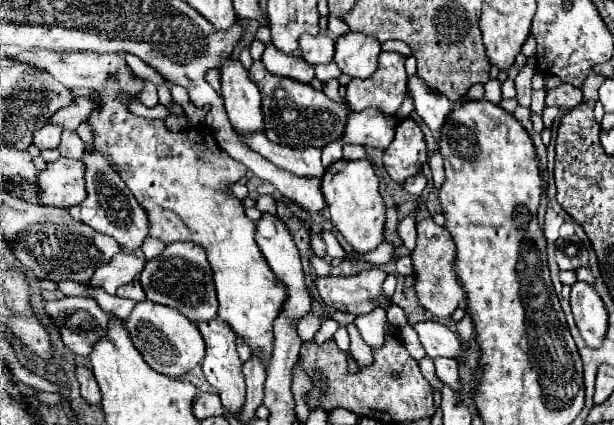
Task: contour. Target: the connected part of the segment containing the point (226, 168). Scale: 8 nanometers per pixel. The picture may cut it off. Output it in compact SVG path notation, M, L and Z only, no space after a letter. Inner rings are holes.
M118 77L106 79L102 89L98 89L96 97L92 99L96 101L96 109L86 119L86 123L94 133L92 149L100 153L106 161L110 161L112 167L116 167L114 171L122 177L122 181L134 193L138 203L146 209L150 217L150 237L156 237L166 245L174 241L190 241L206 251L206 259L214 271L214 285L218 291L218 303L220 303L218 317L226 321L232 327L232 331L244 337L254 353L262 355L264 361L268 361L274 341L272 323L278 315L278 309L282 307L282 301L286 299L286 289L278 283L278 279L266 265L266 259L262 257L254 241L256 225L246 217L246 209L242 201L238 201L230 193L230 185L246 175L248 171L246 165L234 161L228 153L224 153L218 147L210 129L196 127L190 131L186 129L172 133L168 131L164 121L150 121L130 113L128 105L130 101L134 101L134 97L122 93Z

